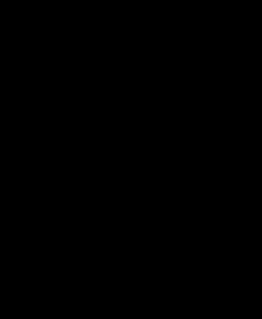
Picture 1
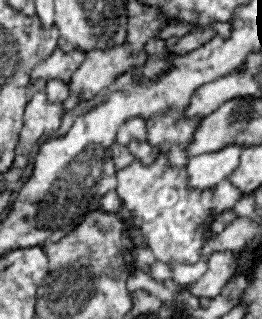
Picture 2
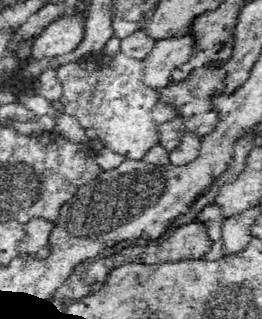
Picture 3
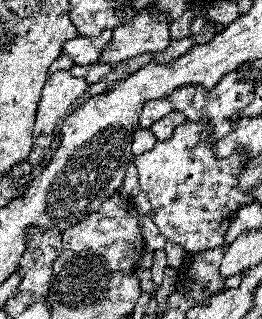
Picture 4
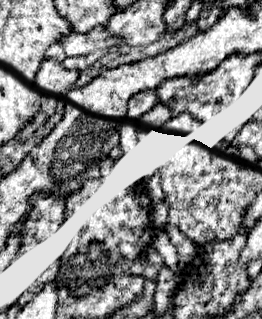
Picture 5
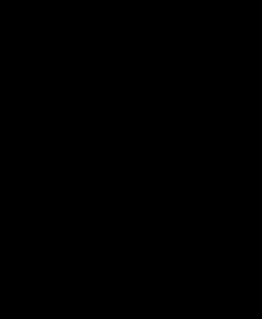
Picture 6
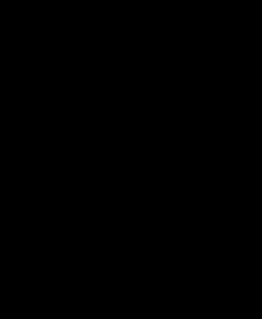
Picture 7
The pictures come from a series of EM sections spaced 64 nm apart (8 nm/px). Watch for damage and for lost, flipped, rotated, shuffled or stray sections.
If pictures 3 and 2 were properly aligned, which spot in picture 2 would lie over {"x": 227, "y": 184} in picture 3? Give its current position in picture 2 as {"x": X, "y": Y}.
{"x": 108, "y": 79}

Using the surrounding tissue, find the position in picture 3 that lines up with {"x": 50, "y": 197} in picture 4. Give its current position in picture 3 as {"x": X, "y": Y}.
{"x": 89, "y": 234}

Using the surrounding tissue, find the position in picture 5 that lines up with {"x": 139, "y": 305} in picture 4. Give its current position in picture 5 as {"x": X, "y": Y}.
{"x": 148, "y": 301}

